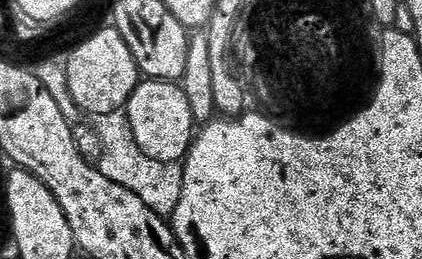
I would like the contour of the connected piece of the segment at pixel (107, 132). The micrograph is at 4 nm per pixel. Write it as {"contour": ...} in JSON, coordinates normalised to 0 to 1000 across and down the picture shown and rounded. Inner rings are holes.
{"contour":[[[291,417],[230,452],[227,498],[244,564],[239,618],[230,629],[237,668],[275,714],[308,730],[325,749],[346,795],[353,795],[377,834],[405,838],[431,757],[434,629],[374,625],[372,614],[336,595],[327,548],[318,537],[301,421]]]}

